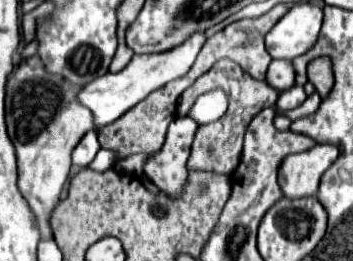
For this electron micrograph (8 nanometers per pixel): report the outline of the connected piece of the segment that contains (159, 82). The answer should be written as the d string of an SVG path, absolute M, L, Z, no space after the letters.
M195 31L181 45L173 47L171 51L133 55L129 65L125 69L121 69L119 73L107 73L107 75L87 83L87 87L79 93L79 101L91 109L93 119L95 119L95 127L101 129L101 127L113 123L115 119L119 119L125 111L129 111L133 105L137 105L141 99L145 99L155 89L163 87L165 83L169 83L173 79L183 77L191 69L191 65L195 63L205 41L207 41L207 35L203 31Z

